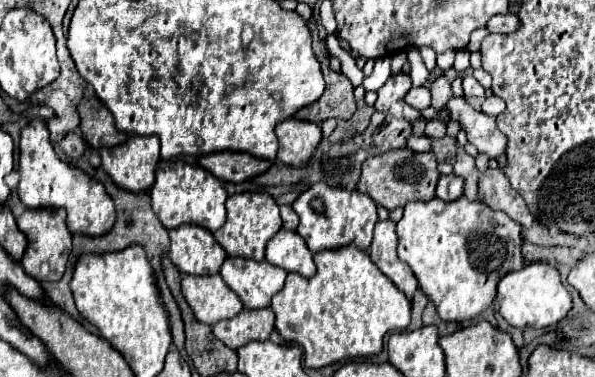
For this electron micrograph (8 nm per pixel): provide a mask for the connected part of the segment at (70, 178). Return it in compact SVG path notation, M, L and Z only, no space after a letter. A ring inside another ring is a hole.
M35 118L21 130L19 150L21 180L17 184L17 194L27 208L65 208L71 234L101 236L111 230L115 222L115 206L111 196L105 192L103 184L89 178L83 170L59 160L43 120Z

